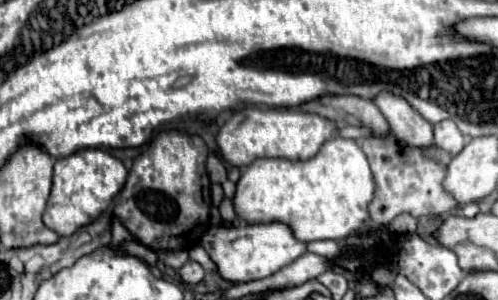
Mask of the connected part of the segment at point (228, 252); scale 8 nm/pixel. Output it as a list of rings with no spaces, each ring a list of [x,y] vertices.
[[[257,223],[241,227],[209,227],[201,237],[201,247],[217,265],[217,273],[233,283],[247,283],[271,277],[275,271],[287,267],[307,253],[307,243],[299,241],[285,223]]]

